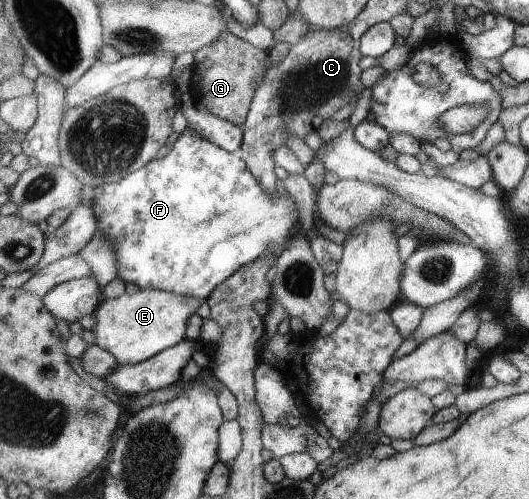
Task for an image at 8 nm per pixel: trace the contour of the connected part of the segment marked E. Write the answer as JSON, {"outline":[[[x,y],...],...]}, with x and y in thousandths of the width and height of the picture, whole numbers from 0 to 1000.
{"outline":[[[265,579],[257,589],[236,587],[223,599],[198,603],[180,623],[181,691],[216,709],[231,733],[261,731],[319,695],[353,679],[353,655],[380,599],[306,581]]]}

